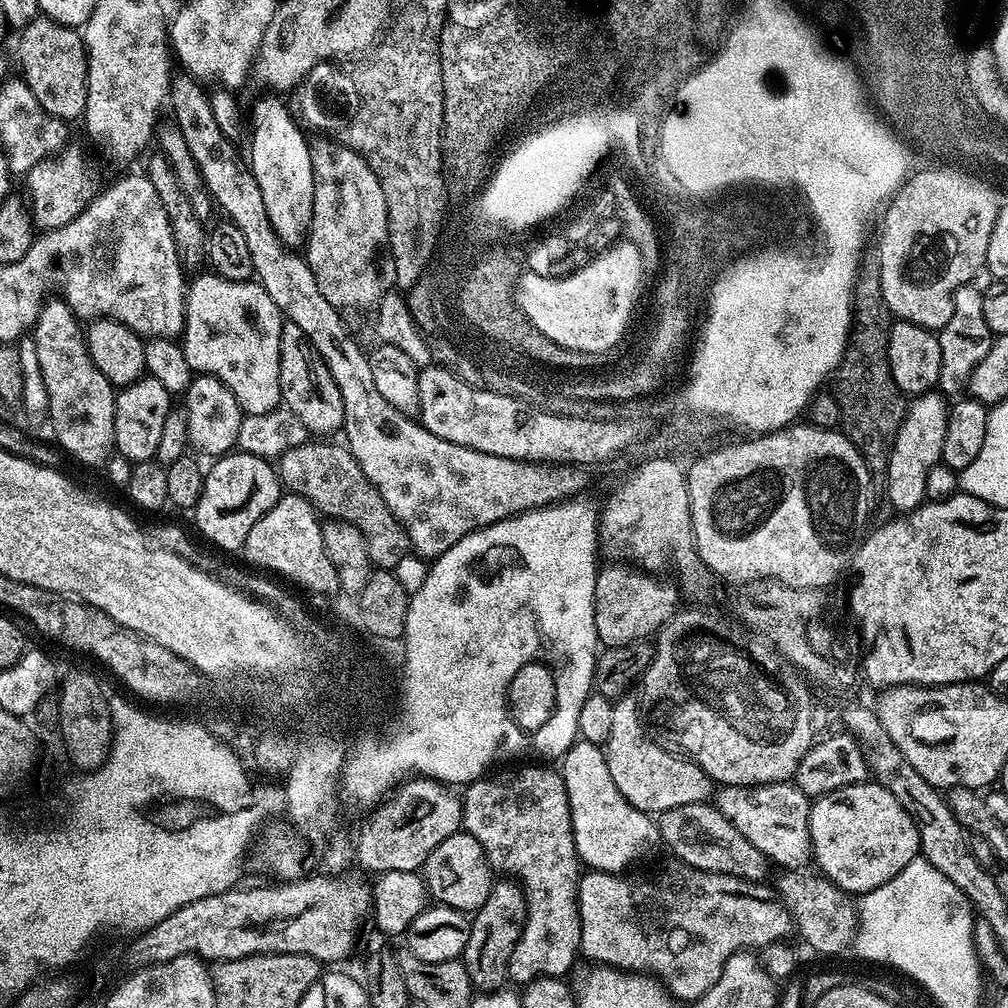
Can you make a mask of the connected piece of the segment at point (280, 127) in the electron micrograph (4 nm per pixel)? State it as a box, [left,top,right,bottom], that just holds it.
[250,95,314,250]

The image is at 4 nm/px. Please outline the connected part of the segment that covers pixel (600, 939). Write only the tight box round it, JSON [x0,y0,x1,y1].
[580,866,794,1002]

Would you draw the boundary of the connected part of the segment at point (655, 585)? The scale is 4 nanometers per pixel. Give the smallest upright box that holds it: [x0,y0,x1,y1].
[594,562,678,648]

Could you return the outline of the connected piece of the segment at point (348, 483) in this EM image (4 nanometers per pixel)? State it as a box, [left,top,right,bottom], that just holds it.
[278,442,410,570]

